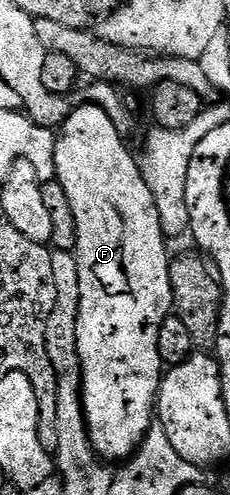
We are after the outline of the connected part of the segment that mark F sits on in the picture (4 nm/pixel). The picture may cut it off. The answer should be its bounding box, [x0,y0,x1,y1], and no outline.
[54,102,173,462]

